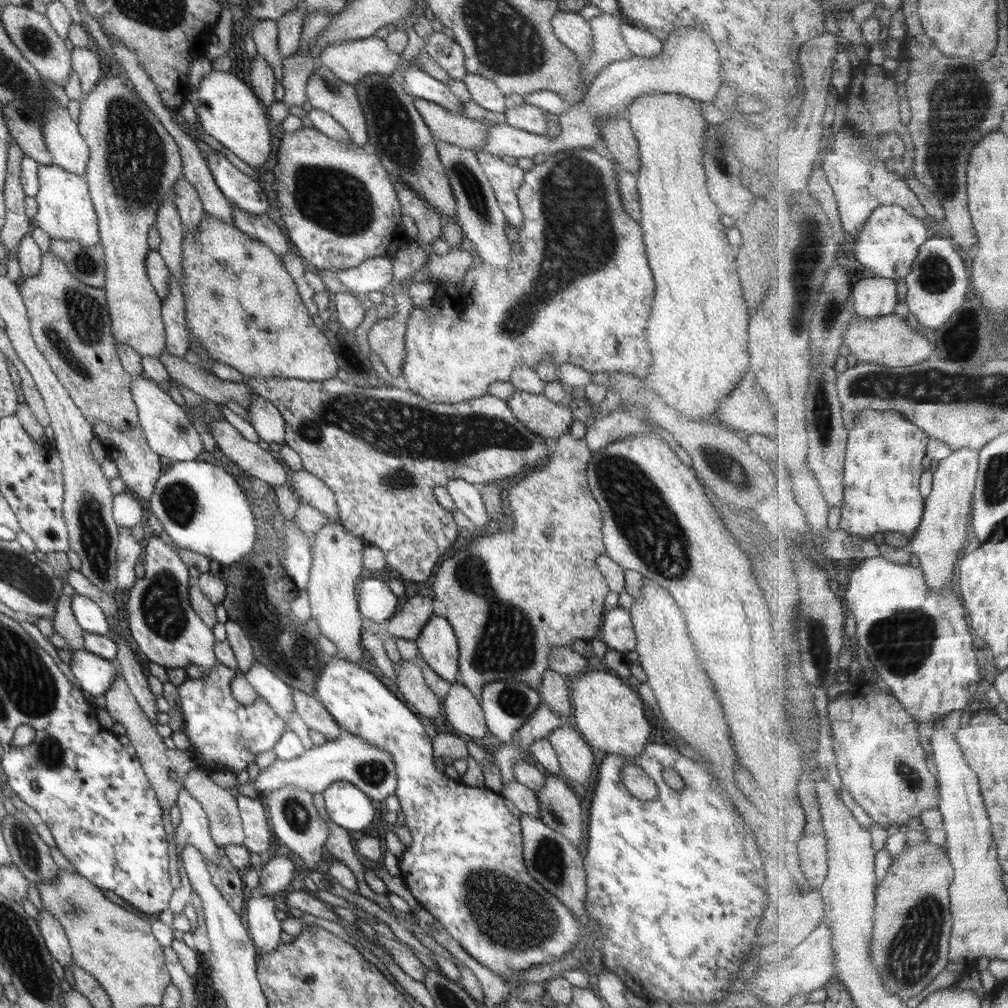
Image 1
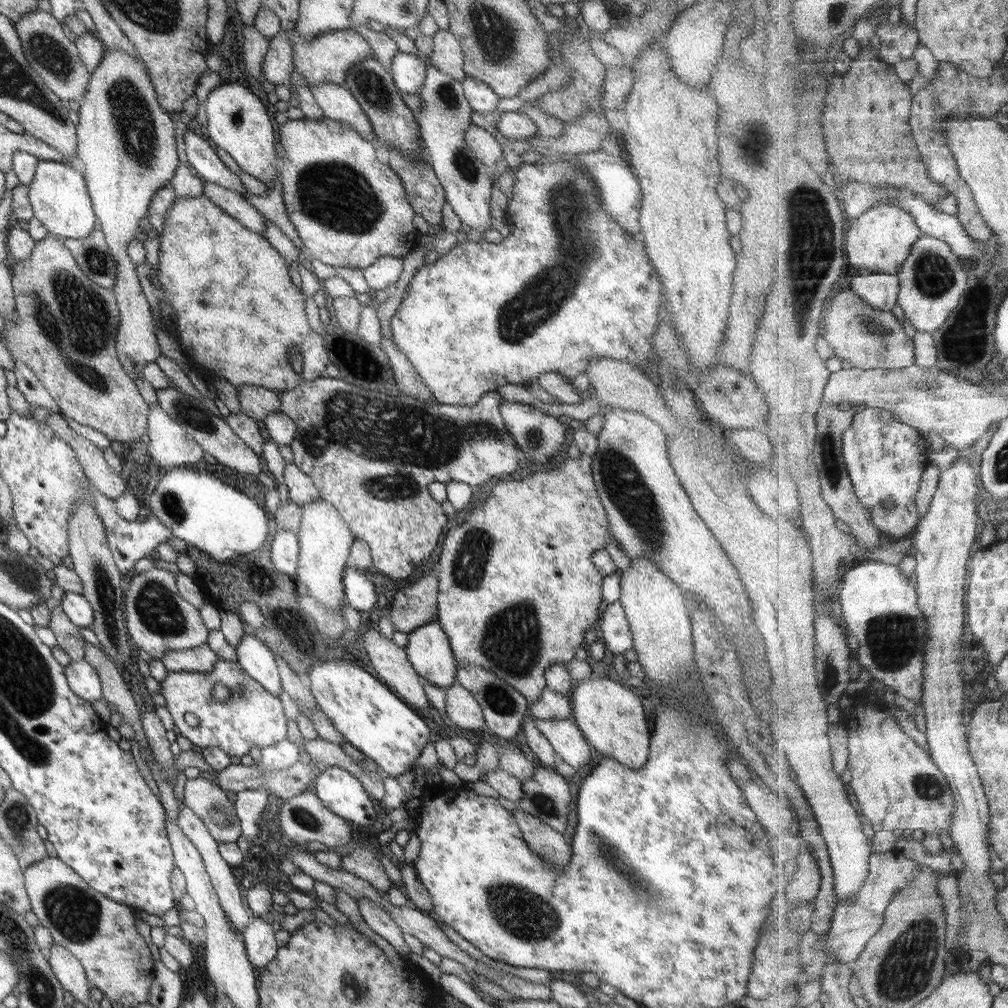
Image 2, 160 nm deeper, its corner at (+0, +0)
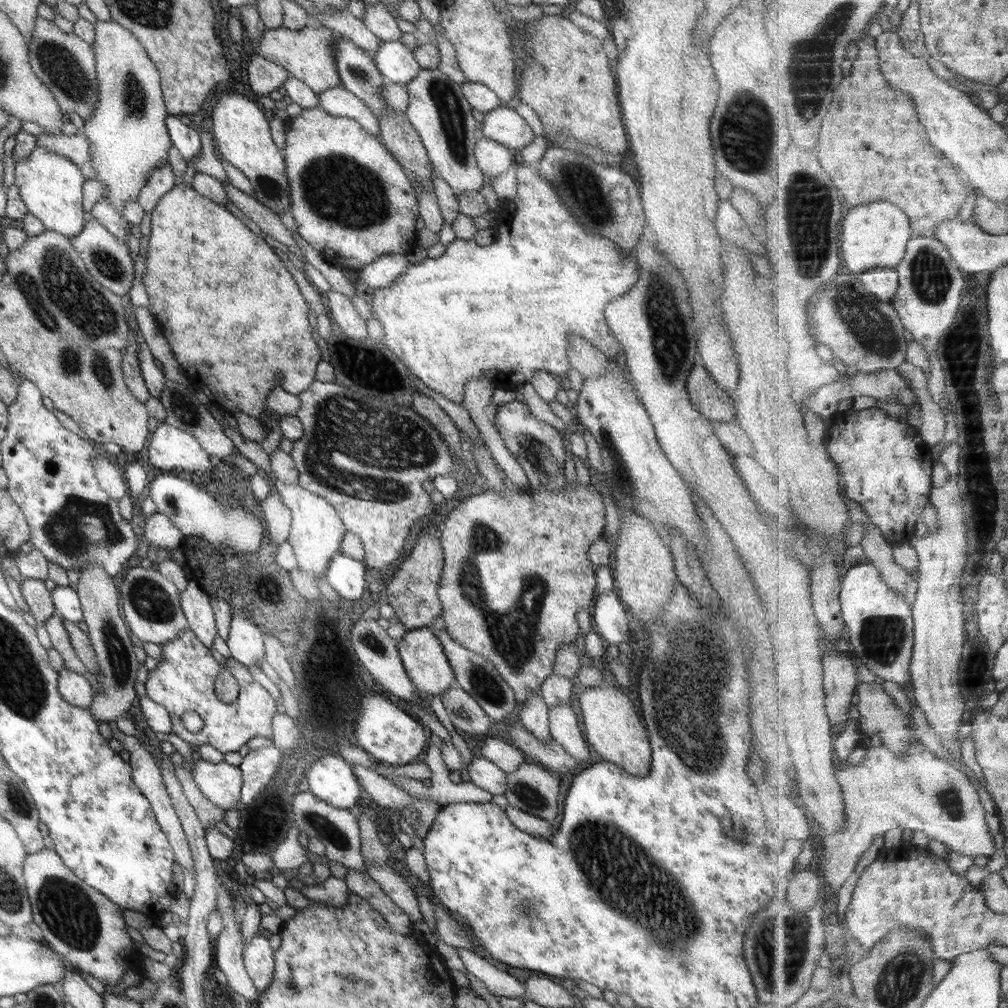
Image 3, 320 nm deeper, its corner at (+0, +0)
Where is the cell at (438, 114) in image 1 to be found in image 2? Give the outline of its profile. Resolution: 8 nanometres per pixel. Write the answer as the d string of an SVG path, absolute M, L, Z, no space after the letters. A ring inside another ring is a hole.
M472 123L464 132L463 140L477 160L480 160L488 169L503 157L504 146L499 145L489 132Z

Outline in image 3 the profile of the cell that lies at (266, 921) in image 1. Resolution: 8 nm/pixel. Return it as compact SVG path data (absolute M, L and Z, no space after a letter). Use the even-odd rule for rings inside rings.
M258 934L244 945L242 966L254 988L259 994L263 993L271 983L274 966L273 950L269 947L267 939Z

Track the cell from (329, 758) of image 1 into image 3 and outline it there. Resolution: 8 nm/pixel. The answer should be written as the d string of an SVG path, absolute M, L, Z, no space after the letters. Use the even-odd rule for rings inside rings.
M199 759L193 763L195 769L190 774L197 790L221 810L237 807L241 786L238 766L229 765L223 760L210 763Z

